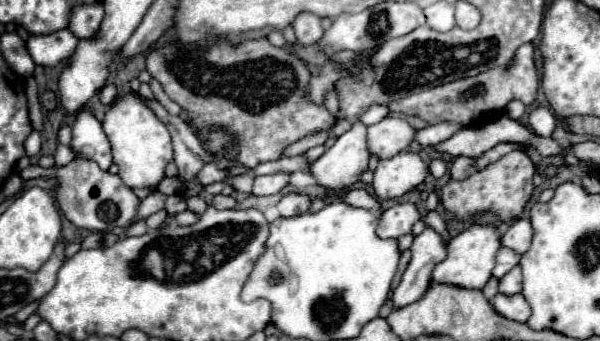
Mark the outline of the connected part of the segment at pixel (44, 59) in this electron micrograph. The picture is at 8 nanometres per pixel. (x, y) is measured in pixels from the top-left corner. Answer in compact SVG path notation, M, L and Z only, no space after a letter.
M56 30L52 34L30 34L26 48L32 60L40 66L56 66L66 60L78 44L78 38L70 30Z

